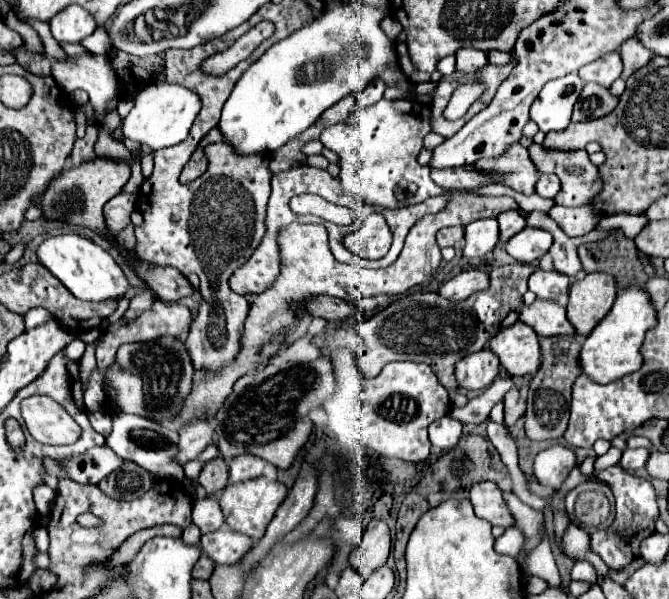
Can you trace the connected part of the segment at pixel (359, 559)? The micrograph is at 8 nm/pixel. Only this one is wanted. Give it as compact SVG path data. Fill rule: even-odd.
M372 520L366 526L362 544L350 554L350 564L362 578L368 578L374 570L386 564L388 554L390 554L388 524L382 520Z

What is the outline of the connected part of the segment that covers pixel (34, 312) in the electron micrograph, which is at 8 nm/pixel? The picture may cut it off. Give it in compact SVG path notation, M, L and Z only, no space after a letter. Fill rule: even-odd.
M32 308L32 310L24 316L24 320L26 320L26 328L34 328L34 326L46 322L48 318L50 318L50 314L48 314L44 308Z

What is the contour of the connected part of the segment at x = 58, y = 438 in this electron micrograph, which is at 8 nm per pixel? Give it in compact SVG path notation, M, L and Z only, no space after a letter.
M48 396L22 400L22 418L28 432L42 444L72 444L80 436L80 426Z

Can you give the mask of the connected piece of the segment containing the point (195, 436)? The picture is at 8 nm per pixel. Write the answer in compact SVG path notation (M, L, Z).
M192 420L186 426L178 428L180 434L180 452L176 454L176 462L186 464L190 460L196 460L198 454L212 442L214 426L208 420Z

